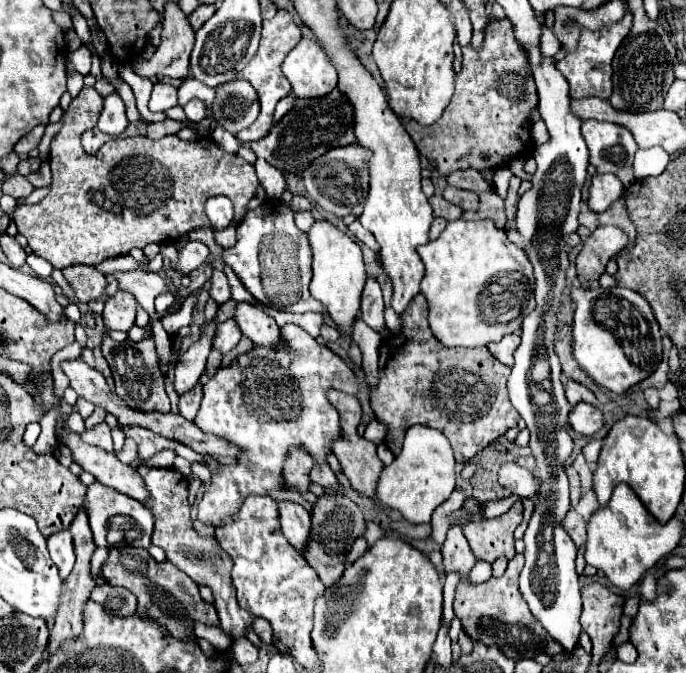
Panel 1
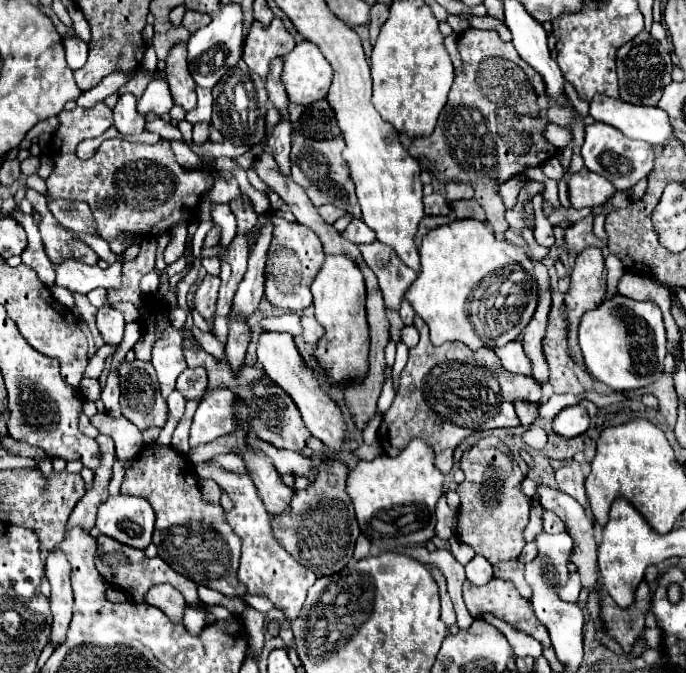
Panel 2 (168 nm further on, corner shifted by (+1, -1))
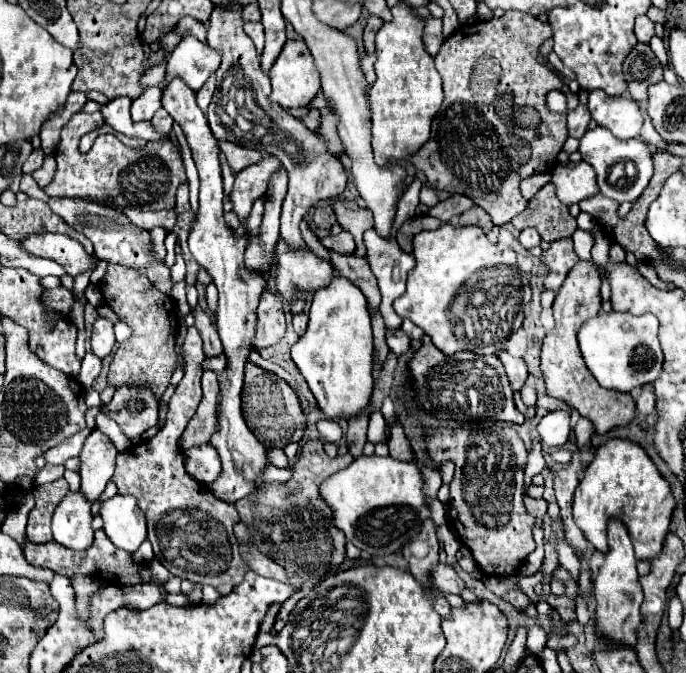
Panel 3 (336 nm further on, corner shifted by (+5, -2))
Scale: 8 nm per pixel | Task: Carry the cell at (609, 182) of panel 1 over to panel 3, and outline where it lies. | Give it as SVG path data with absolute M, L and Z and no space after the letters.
M578 162L578 164L566 164L552 170L552 182L556 186L556 194L562 204L572 206L582 202L584 198L598 194L596 184L596 172L590 164Z

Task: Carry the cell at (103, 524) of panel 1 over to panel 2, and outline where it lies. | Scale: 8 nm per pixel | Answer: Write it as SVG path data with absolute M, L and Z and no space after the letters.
M108 497L98 507L96 527L100 533L136 549L146 549L152 543L154 511L140 497Z

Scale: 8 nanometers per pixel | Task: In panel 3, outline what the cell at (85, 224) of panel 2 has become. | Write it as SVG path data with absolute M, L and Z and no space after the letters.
M50 198L48 206L64 222L71 225L75 230L84 232L92 240L94 255L99 259L106 260L109 263L120 263L125 266L142 268L144 274L148 276L148 280L160 292L170 294L170 288L172 288L170 270L162 262L152 260L152 254L150 254L150 232L134 226L126 218L126 214L122 214L122 212L118 212L114 208L108 208L108 206L102 206L102 204L94 204L94 202L86 202L86 200L74 200L74 198Z

